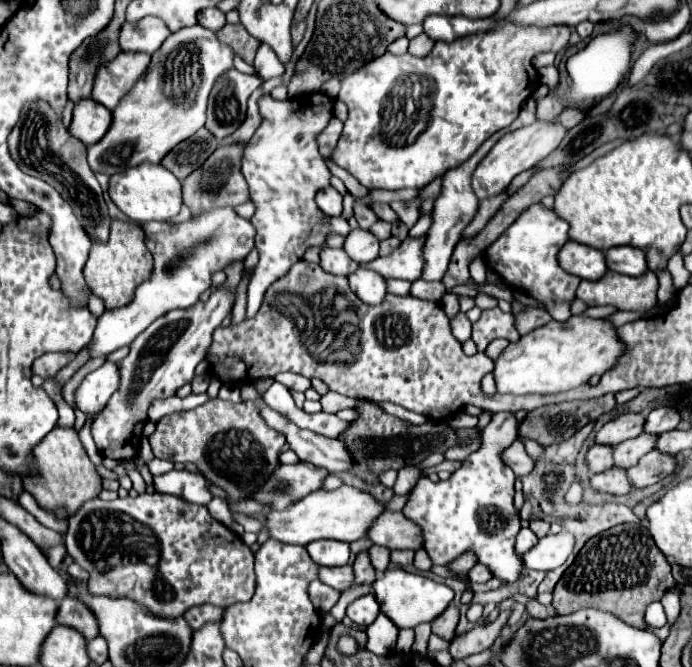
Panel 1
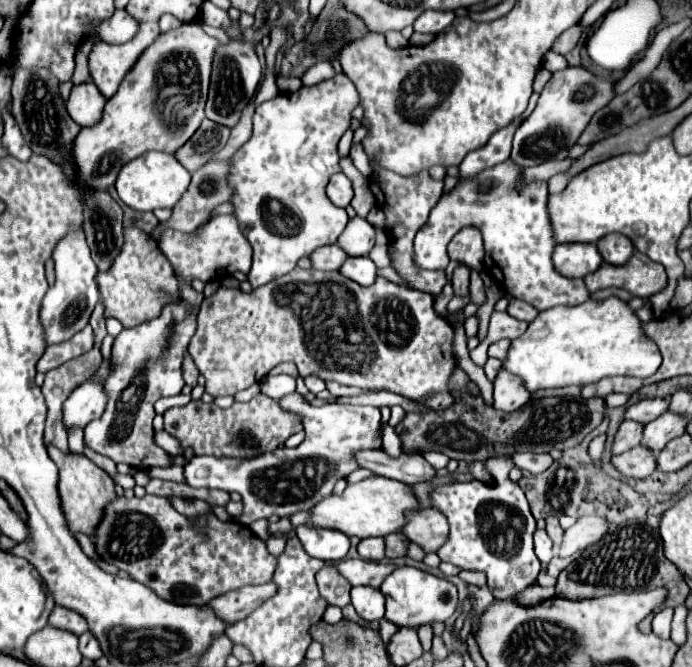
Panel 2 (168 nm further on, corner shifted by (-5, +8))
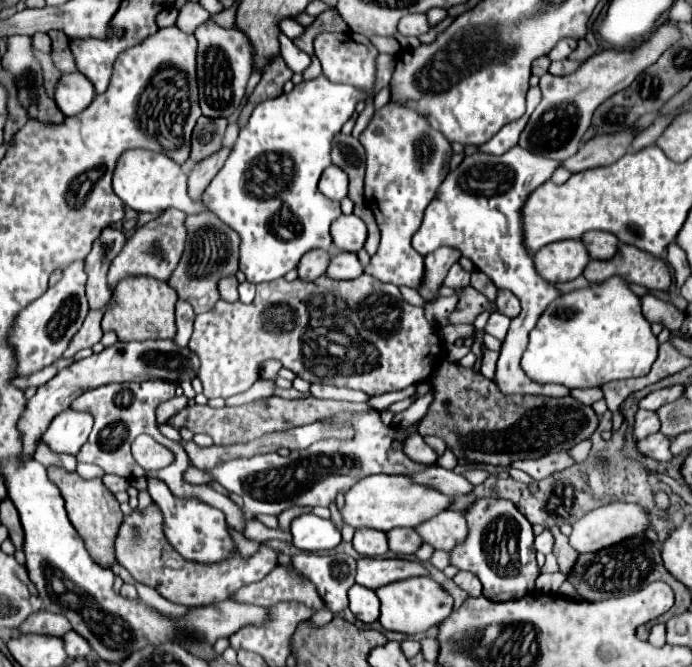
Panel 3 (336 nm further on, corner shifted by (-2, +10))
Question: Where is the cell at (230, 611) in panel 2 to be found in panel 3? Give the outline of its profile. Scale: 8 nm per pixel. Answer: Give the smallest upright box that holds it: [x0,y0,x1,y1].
[233,566,325,610]

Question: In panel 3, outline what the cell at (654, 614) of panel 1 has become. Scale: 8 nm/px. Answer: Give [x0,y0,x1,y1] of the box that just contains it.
[649,624,665,648]

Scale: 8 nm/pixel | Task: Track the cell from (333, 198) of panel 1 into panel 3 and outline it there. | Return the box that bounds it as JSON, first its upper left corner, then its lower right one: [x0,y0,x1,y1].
[319,166,347,200]

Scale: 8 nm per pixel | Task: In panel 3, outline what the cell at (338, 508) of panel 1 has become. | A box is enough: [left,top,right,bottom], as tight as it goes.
[341,474,453,532]

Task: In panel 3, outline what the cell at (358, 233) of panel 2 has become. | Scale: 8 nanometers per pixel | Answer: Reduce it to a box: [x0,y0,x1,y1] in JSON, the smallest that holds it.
[331,214,367,252]

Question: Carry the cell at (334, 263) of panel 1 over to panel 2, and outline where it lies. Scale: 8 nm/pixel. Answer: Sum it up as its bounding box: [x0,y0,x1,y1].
[310,244,348,270]

